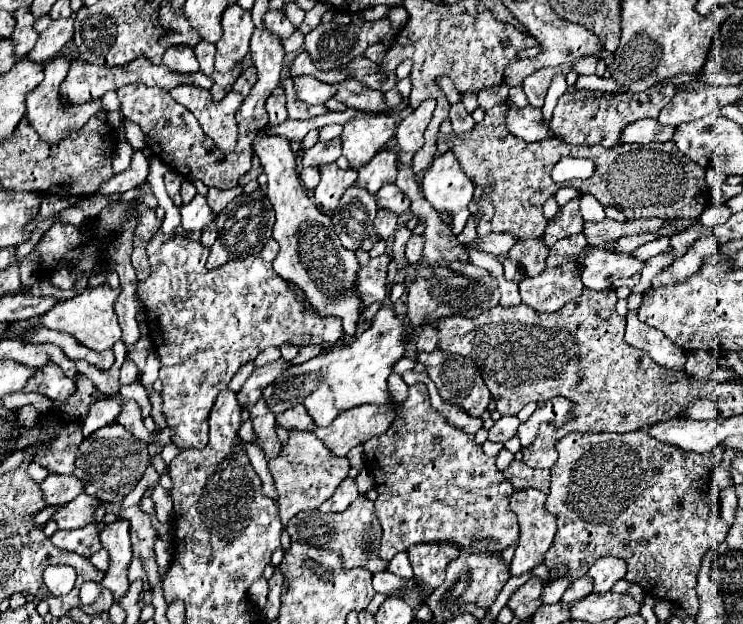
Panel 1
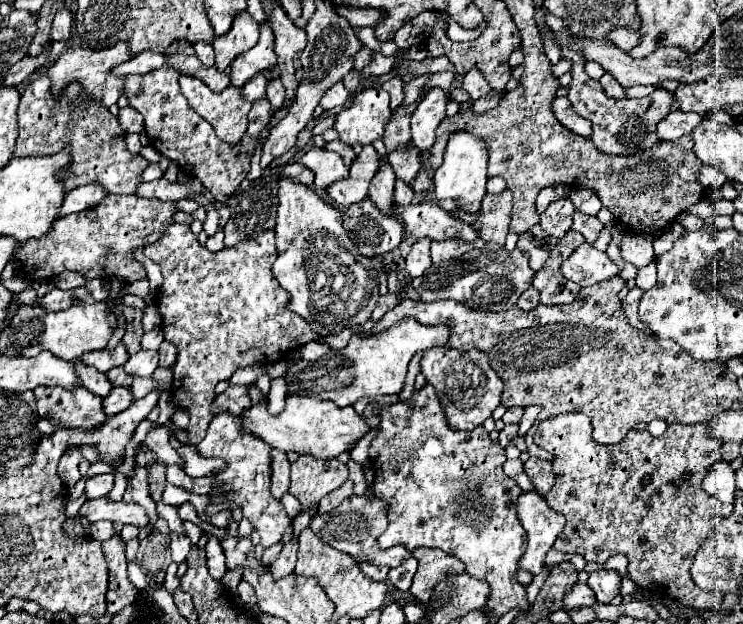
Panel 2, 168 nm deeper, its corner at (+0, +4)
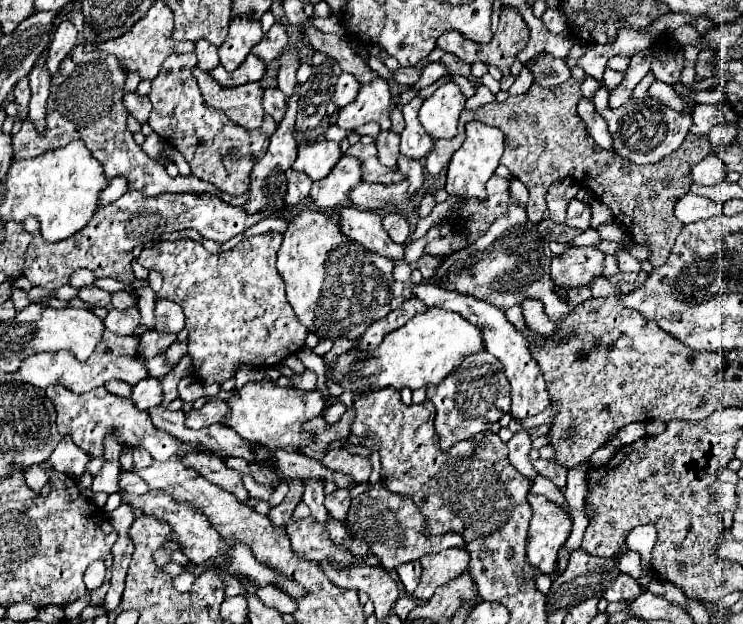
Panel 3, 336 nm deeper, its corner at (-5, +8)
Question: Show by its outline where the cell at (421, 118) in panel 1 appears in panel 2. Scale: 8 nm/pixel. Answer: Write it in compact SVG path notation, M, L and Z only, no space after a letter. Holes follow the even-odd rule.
M433 87L433 91L429 91L425 99L419 103L419 107L413 111L411 137L413 137L413 145L419 151L427 151L435 143L435 129L445 117L447 101L449 95L443 89Z

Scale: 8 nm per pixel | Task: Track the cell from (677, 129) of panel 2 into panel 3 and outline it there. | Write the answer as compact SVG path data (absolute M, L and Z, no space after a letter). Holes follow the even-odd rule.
M696 105L692 111L692 119L694 119L694 125L692 125L690 133L694 133L694 135L704 135L704 133L710 135L716 125L726 121L722 117L722 113L718 111L718 107L714 107L714 105Z

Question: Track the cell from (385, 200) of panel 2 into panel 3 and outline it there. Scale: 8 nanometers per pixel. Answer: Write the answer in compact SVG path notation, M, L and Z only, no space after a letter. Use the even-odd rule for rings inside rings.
M380 131L380 135L376 137L376 149L382 165L396 167L396 159L400 155L398 145L400 145L400 135L394 135L394 131Z

